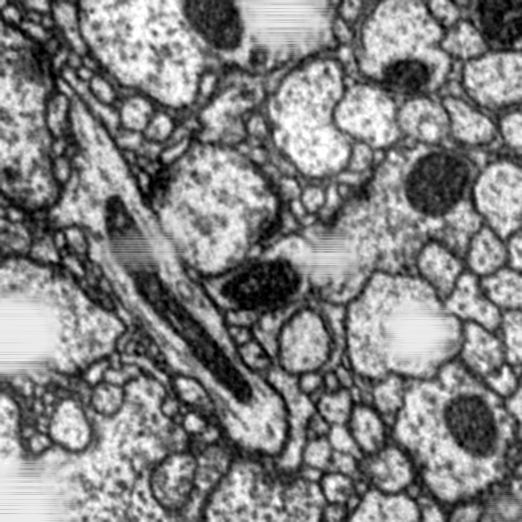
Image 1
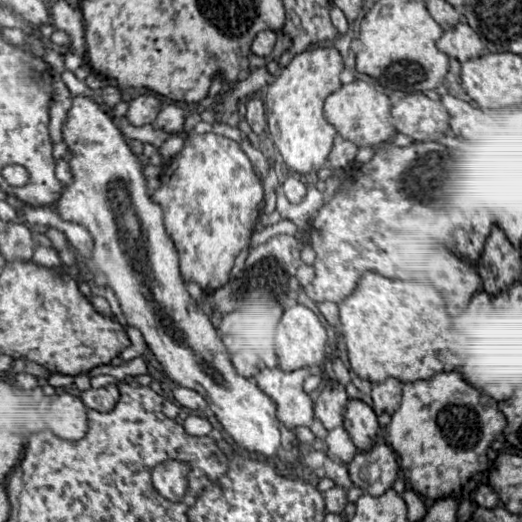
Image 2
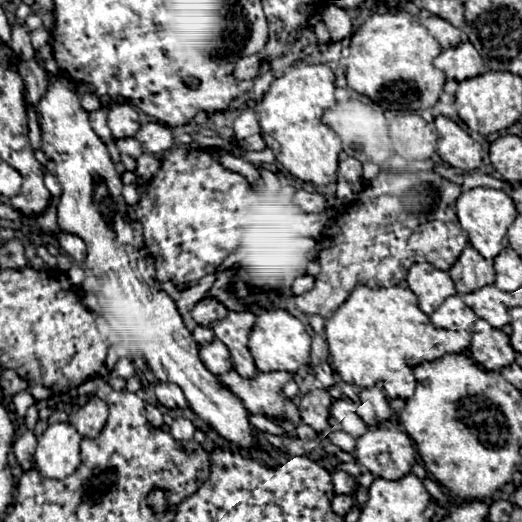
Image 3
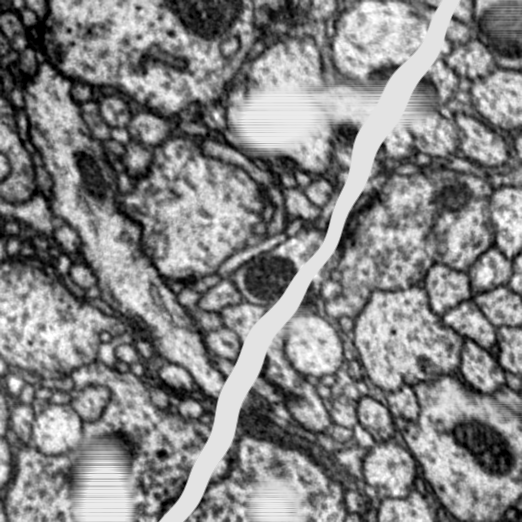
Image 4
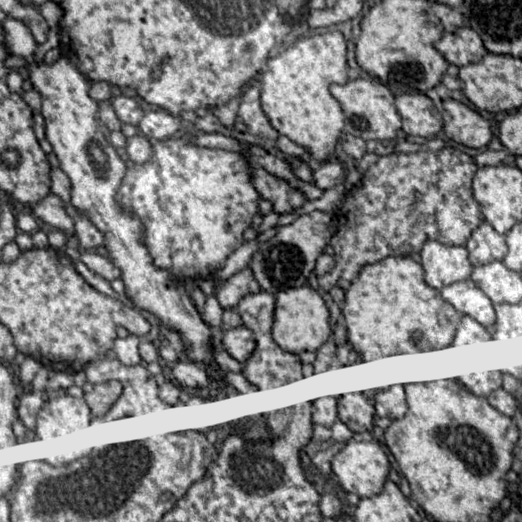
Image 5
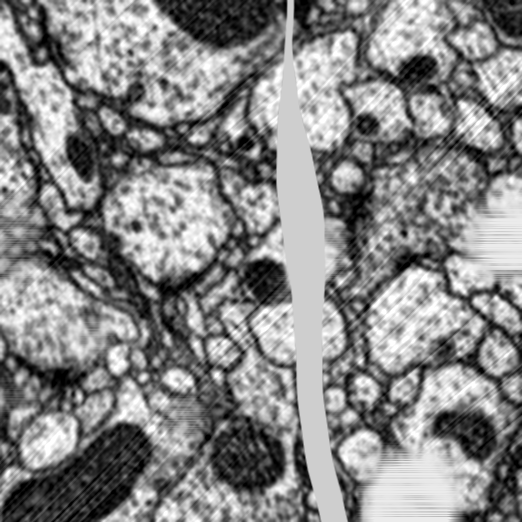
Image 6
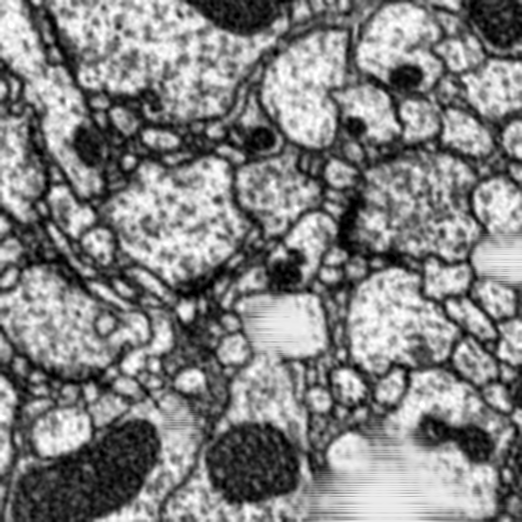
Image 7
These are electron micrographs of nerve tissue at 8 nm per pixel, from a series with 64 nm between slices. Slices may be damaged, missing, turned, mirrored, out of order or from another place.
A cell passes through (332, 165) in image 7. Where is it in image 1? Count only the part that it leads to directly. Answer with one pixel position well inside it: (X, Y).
(314, 198)

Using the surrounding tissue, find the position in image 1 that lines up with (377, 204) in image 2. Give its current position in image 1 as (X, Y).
(391, 206)

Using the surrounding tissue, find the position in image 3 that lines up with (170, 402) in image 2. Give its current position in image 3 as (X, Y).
(154, 407)

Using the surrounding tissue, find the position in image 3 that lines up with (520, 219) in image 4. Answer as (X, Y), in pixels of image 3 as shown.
(492, 223)

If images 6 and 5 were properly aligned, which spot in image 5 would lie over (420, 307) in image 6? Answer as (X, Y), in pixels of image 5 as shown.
(394, 296)

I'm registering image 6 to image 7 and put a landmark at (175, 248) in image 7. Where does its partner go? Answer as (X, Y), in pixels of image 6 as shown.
(158, 246)

